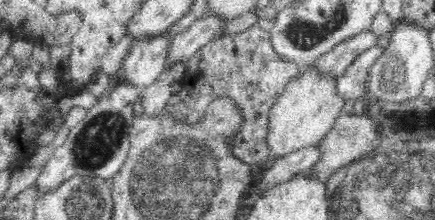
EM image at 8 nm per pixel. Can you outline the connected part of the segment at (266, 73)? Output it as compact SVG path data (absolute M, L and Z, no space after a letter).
M256 23L238 34L211 40L200 47L184 69L183 89L170 94L164 112L177 123L195 125L207 117L209 104L215 98L229 98L239 114L239 123L235 131L225 137L225 146L231 150L232 156L246 164L269 164L265 137L271 106L283 95L287 84L305 71L305 67L280 58L271 47L269 32Z

